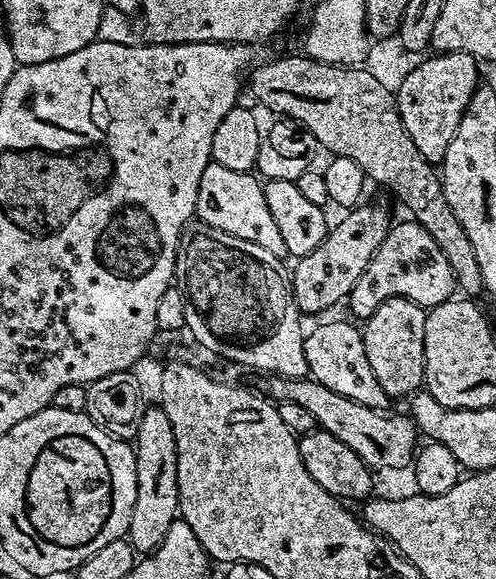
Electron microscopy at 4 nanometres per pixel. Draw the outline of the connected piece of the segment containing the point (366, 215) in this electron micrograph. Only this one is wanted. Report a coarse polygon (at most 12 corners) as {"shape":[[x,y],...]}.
{"shape":[[366,201],[295,262],[294,304],[318,315],[349,296],[392,226]]}

